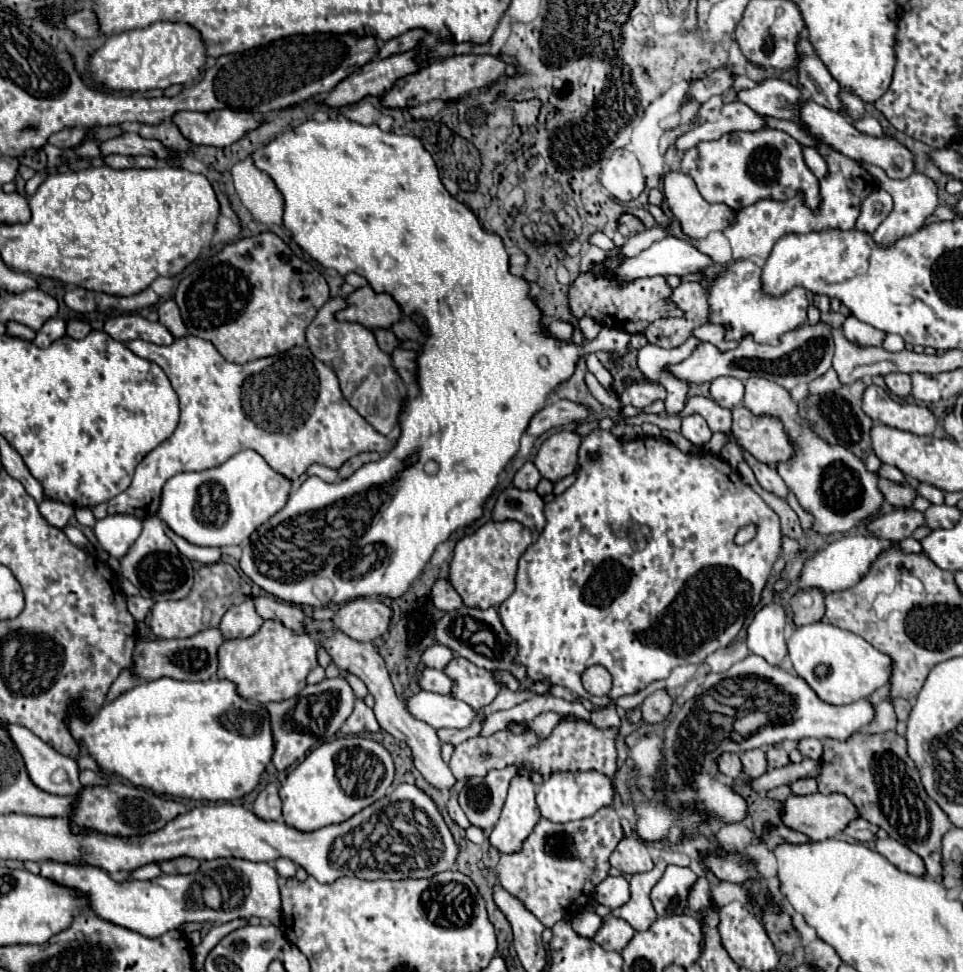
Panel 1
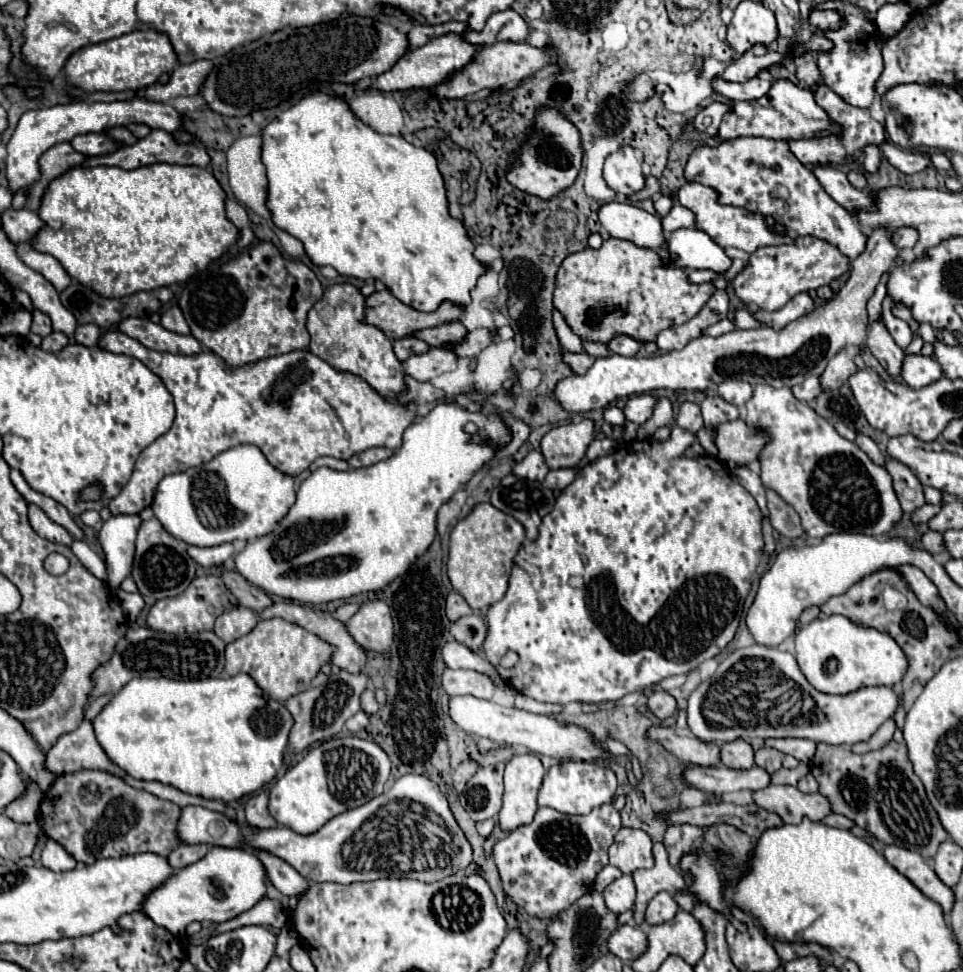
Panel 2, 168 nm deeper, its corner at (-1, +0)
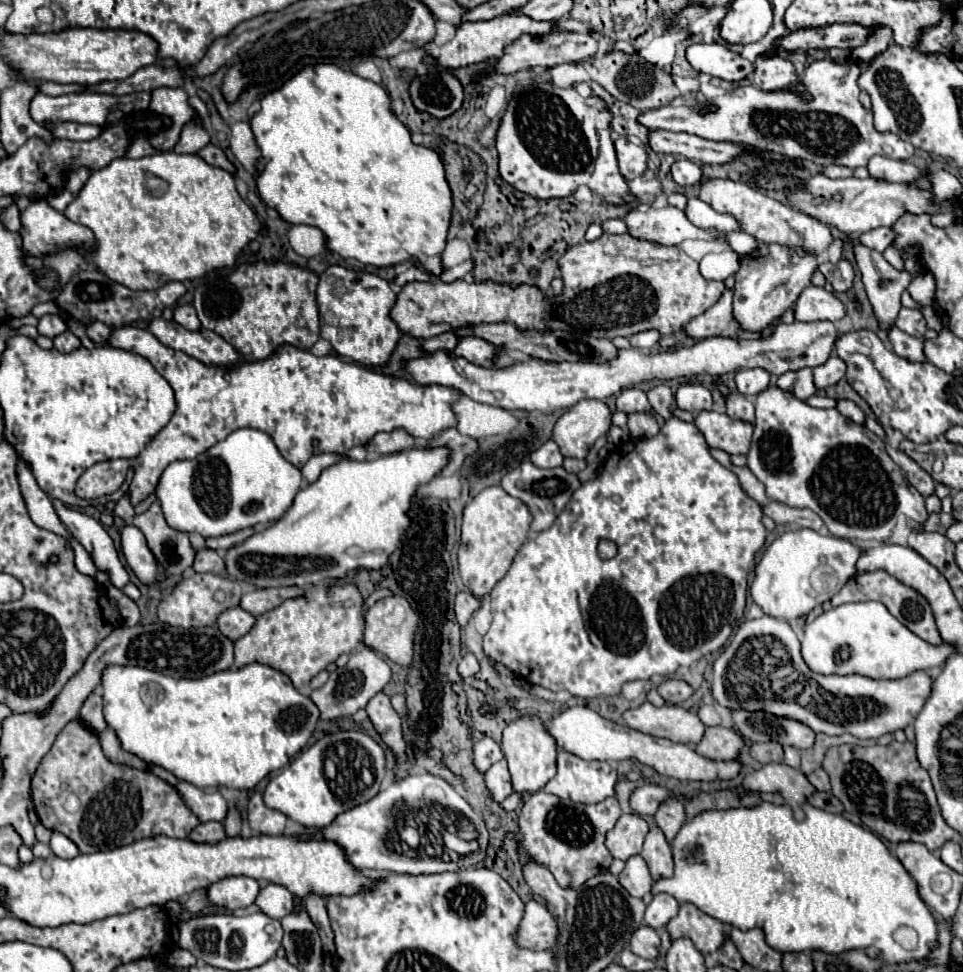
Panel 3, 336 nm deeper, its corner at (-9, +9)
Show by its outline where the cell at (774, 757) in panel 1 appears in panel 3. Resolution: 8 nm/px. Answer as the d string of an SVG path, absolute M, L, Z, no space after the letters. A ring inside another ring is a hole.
M778 742L752 744L752 746L750 746L750 756L752 756L754 760L758 760L760 764L782 762L782 760L784 760L784 752L782 752L782 746L780 746Z

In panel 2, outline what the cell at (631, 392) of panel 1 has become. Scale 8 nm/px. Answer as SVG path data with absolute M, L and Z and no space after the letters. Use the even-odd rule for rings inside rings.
M632 395L626 401L624 415L626 415L628 421L642 425L646 419L652 417L656 403L658 403L658 397L654 397L654 395Z

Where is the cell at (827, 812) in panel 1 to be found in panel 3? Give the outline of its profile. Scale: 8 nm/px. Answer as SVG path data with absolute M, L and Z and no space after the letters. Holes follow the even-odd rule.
M764 764L760 770L752 770L744 776L744 788L754 792L776 792L792 810L798 810L806 798L814 792L808 778L786 764Z

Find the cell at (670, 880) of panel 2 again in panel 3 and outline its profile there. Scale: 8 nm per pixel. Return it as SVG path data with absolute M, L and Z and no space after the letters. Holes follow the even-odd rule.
M648 822L648 826L650 826L650 832L648 832L648 838L644 840L640 856L646 860L654 880L658 880L662 876L672 876L674 862L672 862L670 846L668 846L662 830L654 822Z

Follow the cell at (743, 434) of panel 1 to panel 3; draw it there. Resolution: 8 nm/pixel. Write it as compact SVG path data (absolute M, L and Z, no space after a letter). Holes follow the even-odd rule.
M702 410L694 418L694 426L704 434L710 448L718 448L728 454L746 454L750 448L752 424L734 420L724 412Z

